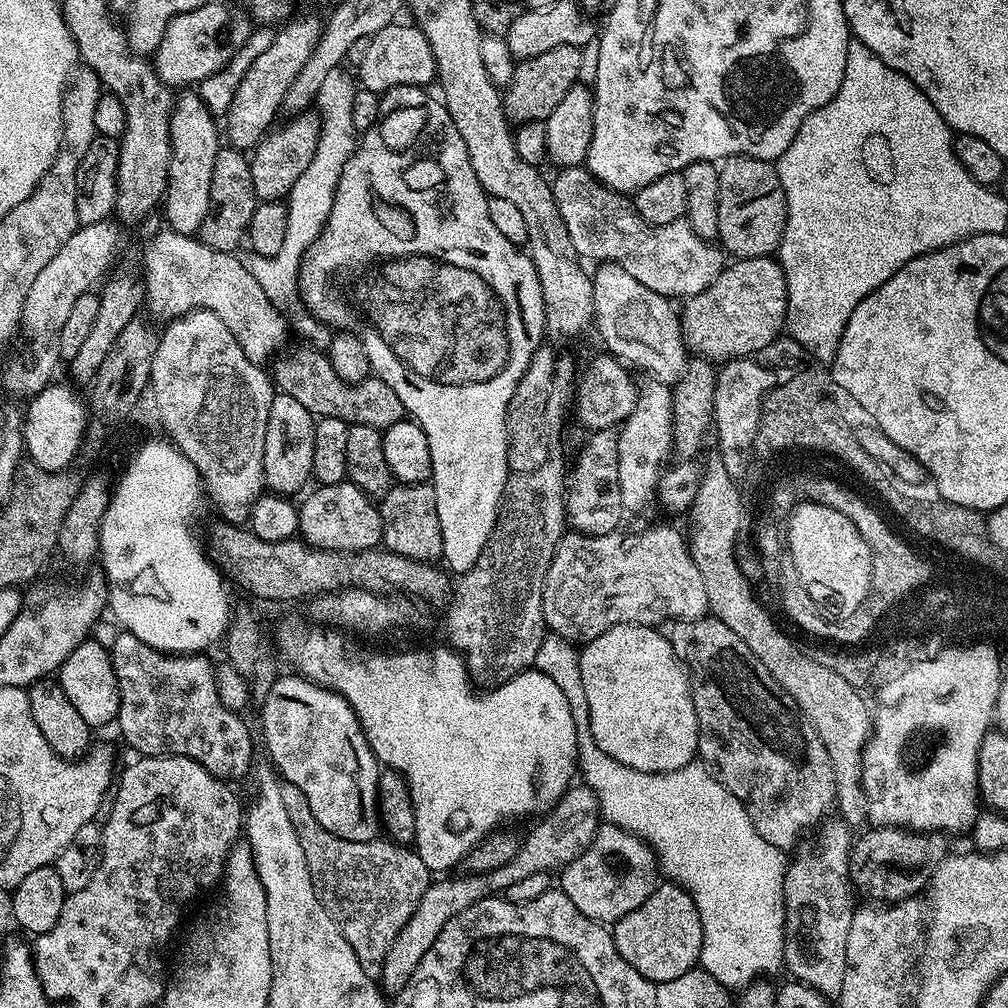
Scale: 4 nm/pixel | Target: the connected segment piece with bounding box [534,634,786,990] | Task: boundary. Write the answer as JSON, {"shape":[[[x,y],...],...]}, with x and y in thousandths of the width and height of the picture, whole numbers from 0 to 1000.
{"shape":[[[551,629],[541,630],[538,641],[534,641],[530,663],[531,666],[542,669],[542,673],[550,673],[554,685],[558,685],[558,688],[562,688],[562,696],[565,696],[571,717],[573,766],[578,777],[589,784],[595,797],[596,811],[602,816],[640,833],[651,847],[654,864],[658,868],[660,865],[663,868],[660,870],[666,876],[674,877],[688,891],[688,899],[692,899],[692,911],[696,911],[693,959],[723,982],[737,982],[751,970],[765,969],[765,964],[777,961],[779,846],[764,839],[764,835],[760,835],[760,831],[748,823],[748,815],[744,815],[740,800],[736,800],[736,796],[732,796],[732,792],[728,792],[728,788],[724,788],[724,784],[712,776],[712,772],[698,757],[688,756],[664,766],[638,766],[617,760],[617,756],[602,750],[587,735],[587,725],[583,722],[575,647],[568,636],[560,635]]]}

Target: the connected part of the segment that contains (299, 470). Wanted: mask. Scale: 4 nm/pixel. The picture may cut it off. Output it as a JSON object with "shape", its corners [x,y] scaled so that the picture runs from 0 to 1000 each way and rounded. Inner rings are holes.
{"shape":[[[275,388],[268,402],[267,418],[264,419],[262,446],[262,479],[267,489],[289,493],[302,479],[310,476],[312,462],[312,427],[313,417],[288,391]]]}

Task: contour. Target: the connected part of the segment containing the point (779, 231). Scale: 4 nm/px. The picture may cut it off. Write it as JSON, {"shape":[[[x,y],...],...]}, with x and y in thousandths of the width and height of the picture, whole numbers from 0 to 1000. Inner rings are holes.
{"shape":[[[724,155],[713,164],[713,169],[712,238],[717,249],[723,255],[736,258],[766,254],[773,247],[782,211],[780,192],[769,162],[747,155]]]}

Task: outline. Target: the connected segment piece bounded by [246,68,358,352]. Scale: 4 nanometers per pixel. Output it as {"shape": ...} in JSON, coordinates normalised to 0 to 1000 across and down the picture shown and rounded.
{"shape":[[[337,67],[327,69],[323,73],[323,81],[319,81],[316,91],[313,93],[313,102],[317,103],[315,114],[317,117],[317,140],[312,149],[312,157],[308,165],[304,165],[304,173],[292,181],[292,185],[286,190],[284,201],[284,237],[271,254],[245,255],[244,261],[248,272],[255,277],[256,284],[267,296],[268,302],[276,308],[283,316],[286,316],[287,324],[300,335],[301,340],[315,346],[324,348],[329,338],[330,328],[321,320],[312,316],[305,311],[305,306],[298,294],[297,274],[298,261],[302,259],[304,248],[308,248],[310,241],[316,236],[323,220],[327,216],[327,204],[331,204],[331,192],[335,185],[335,177],[343,165],[343,161],[353,150],[355,132],[351,125],[351,93],[355,89],[354,80],[350,72],[341,71]]]}

